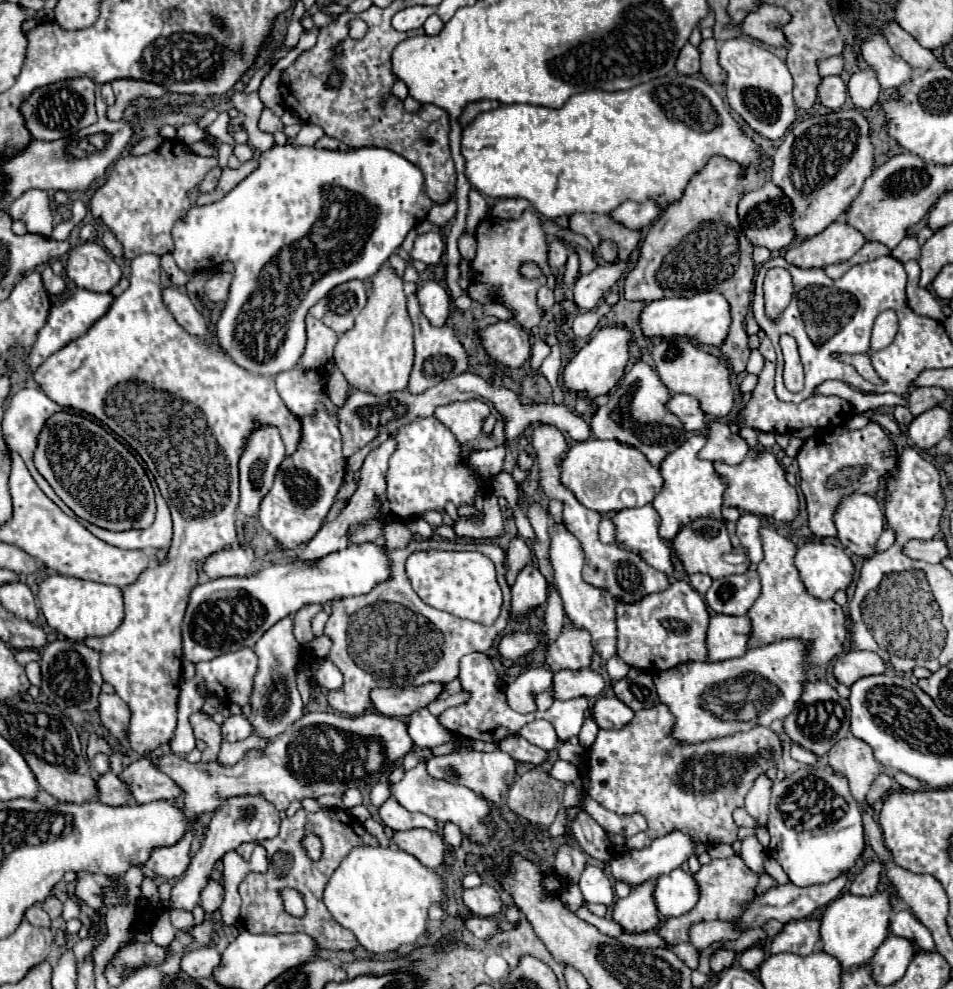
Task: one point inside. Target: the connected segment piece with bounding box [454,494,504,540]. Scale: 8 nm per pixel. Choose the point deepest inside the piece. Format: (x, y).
(489, 525)

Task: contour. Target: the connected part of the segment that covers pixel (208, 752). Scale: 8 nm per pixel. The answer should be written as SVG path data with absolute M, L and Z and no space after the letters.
M196 712L190 716L190 724L194 728L194 736L206 742L206 750L202 752L204 762L212 762L218 756L218 746L222 744L222 730L206 712Z

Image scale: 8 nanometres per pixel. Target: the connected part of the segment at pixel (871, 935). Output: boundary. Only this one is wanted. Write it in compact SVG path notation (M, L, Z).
M876 892L872 896L854 896L844 894L836 898L824 912L822 912L822 926L820 926L820 940L824 950L834 956L844 970L864 966L874 956L876 948L884 942L890 934L890 916L892 904L888 892Z

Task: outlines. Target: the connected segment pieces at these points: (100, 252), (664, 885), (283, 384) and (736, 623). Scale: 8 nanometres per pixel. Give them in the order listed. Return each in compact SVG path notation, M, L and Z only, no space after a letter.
M84 242L70 250L66 276L78 286L92 292L110 292L122 278L120 266L96 242Z
M682 868L672 870L670 874L664 874L656 880L656 906L660 910L660 916L674 918L690 912L700 896L700 886L694 882L694 876L690 872L684 872Z
M292 368L276 376L276 390L288 410L298 416L316 414L322 406L322 398L326 396L328 374L316 370L300 370Z
M712 614L708 628L708 652L712 662L738 658L748 646L750 618L748 616L724 616Z

